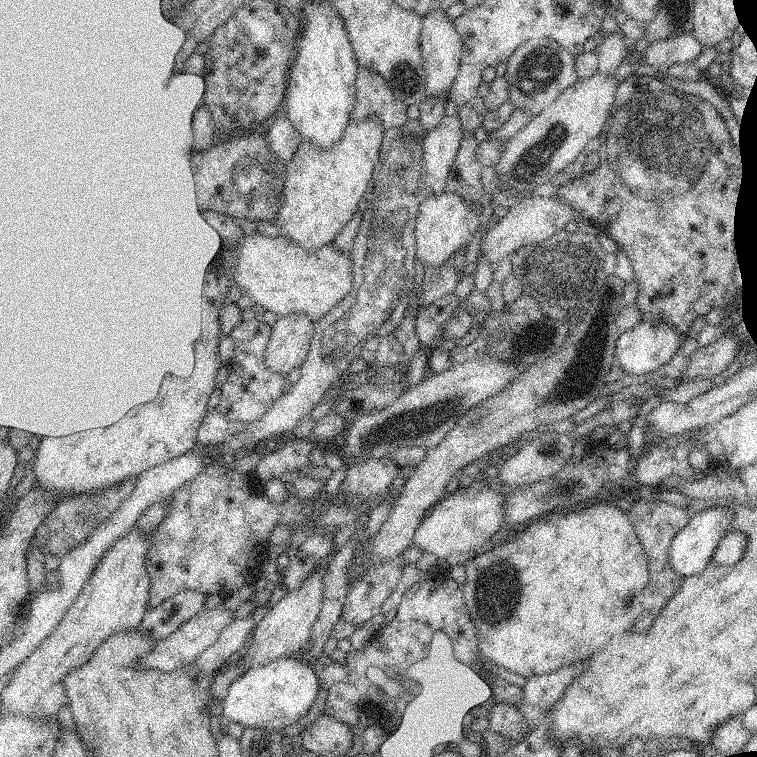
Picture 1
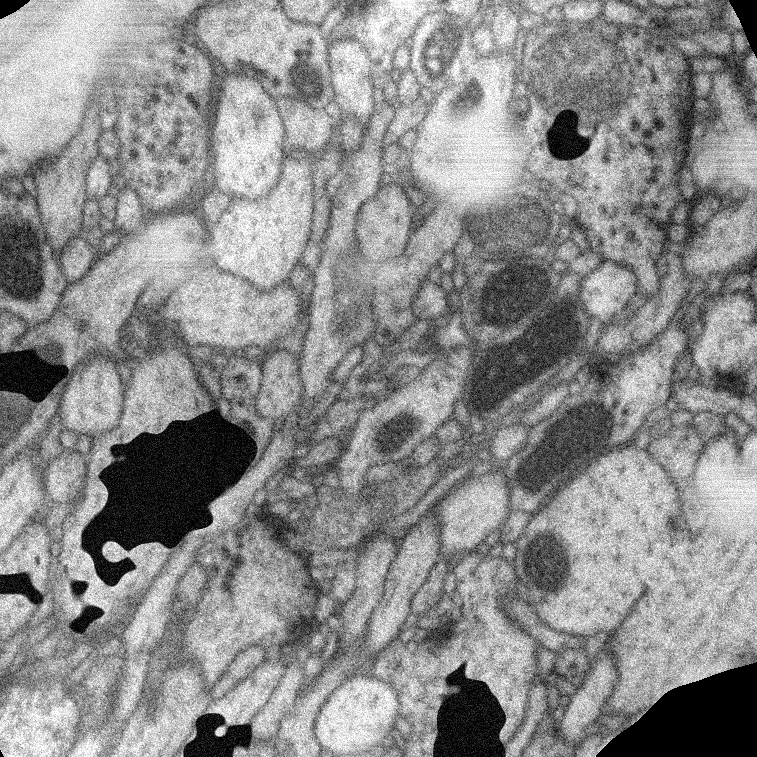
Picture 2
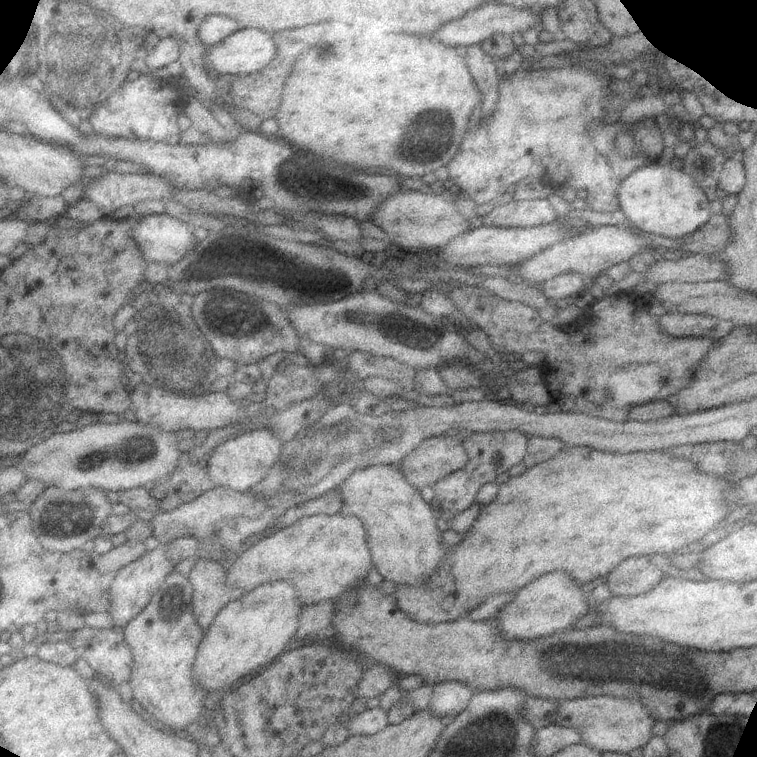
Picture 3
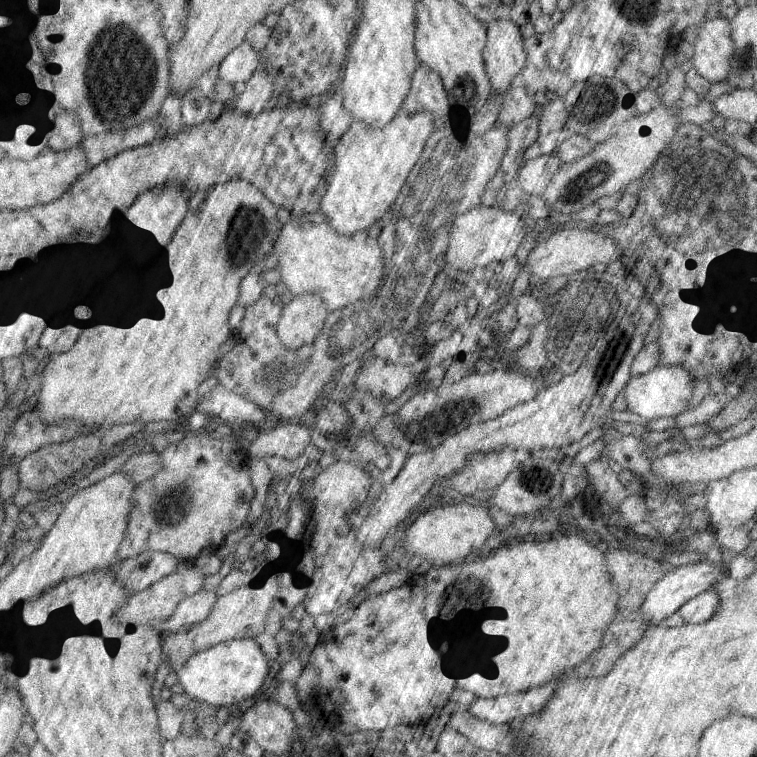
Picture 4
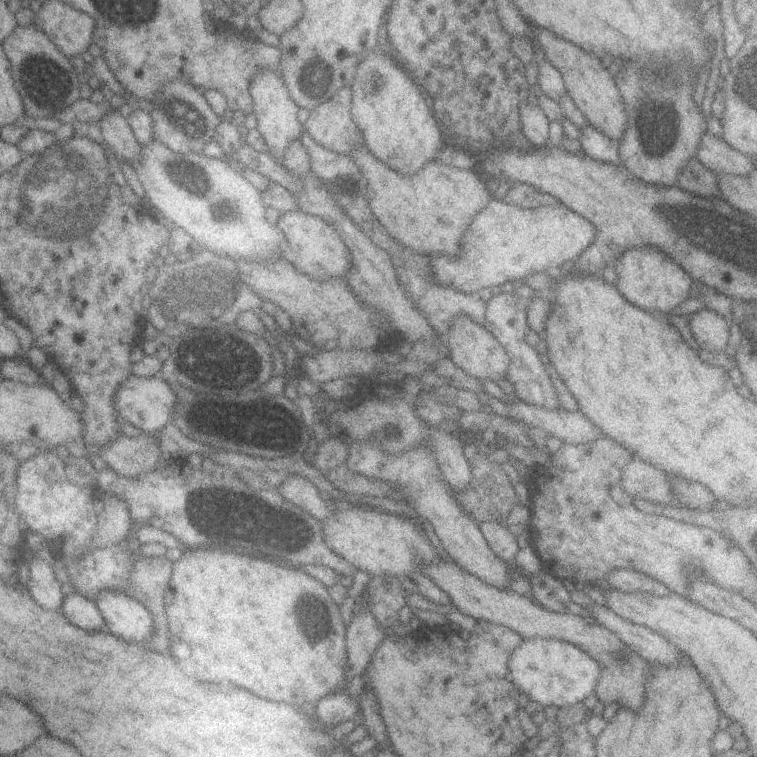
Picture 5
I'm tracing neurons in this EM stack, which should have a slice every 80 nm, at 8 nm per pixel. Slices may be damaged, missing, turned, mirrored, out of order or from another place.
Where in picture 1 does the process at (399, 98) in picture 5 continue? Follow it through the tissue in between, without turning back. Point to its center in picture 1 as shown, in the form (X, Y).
(322, 94)

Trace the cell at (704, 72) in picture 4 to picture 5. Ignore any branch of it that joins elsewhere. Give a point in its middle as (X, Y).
(69, 30)

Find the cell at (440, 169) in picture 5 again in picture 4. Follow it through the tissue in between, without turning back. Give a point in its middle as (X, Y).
(372, 164)

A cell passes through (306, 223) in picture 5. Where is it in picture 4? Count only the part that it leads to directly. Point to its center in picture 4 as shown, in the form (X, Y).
(485, 235)

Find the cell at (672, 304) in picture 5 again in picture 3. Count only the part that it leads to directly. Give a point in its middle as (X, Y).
(553, 601)

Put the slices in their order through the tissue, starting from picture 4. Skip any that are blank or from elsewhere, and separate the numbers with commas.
4, 1, 3, 2, 5

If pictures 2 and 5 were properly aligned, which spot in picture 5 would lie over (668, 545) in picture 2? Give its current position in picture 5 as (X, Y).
(191, 656)

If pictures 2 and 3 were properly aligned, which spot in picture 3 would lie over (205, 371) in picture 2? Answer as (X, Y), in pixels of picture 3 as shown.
(472, 525)

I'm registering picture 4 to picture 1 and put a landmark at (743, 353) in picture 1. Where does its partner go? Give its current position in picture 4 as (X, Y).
(742, 419)

